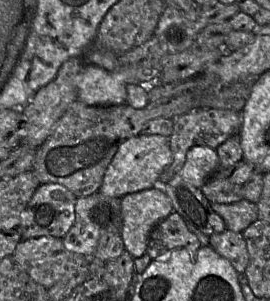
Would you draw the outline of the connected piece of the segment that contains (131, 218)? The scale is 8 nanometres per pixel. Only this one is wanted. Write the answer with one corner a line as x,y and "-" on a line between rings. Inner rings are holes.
157,186
124,195
120,201
120,235
125,251
134,258
141,257
146,254
152,230
174,211
172,203

